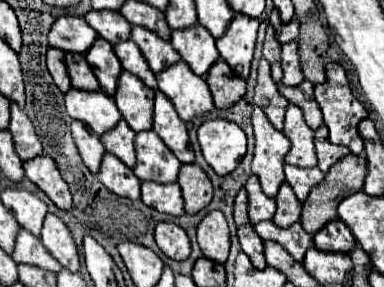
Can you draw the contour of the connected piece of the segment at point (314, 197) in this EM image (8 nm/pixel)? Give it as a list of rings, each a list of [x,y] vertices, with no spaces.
[[[349,153],[347,157],[343,157],[341,161],[337,161],[329,173],[325,175],[325,179],[311,189],[307,201],[303,203],[303,213],[301,213],[301,225],[305,227],[305,231],[309,235],[315,235],[319,229],[323,229],[329,221],[333,221],[337,217],[337,205],[349,197],[349,193],[357,193],[363,189],[365,183],[365,175],[367,175],[367,161],[361,155],[353,155]]]

